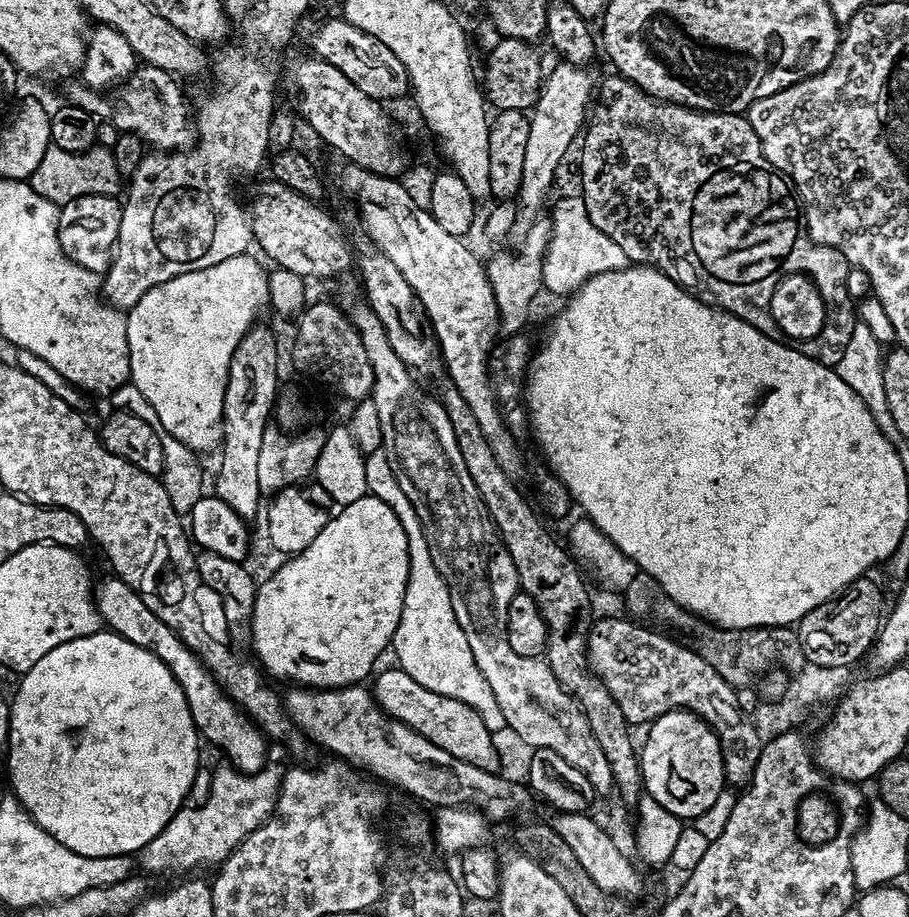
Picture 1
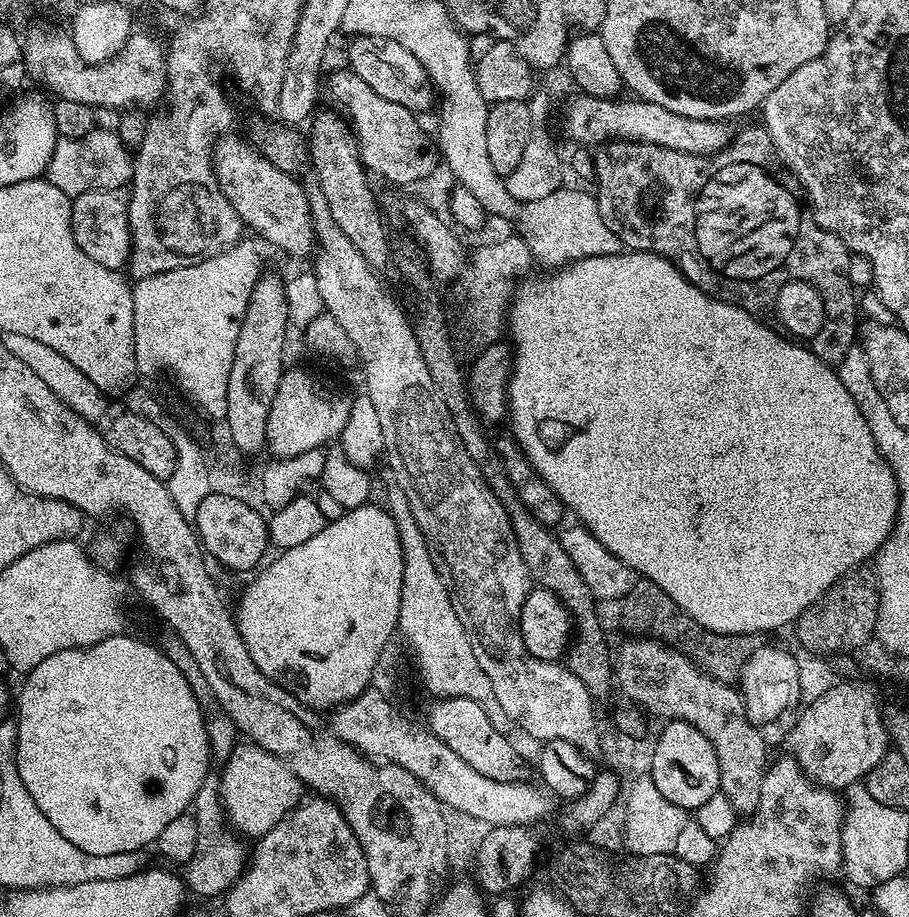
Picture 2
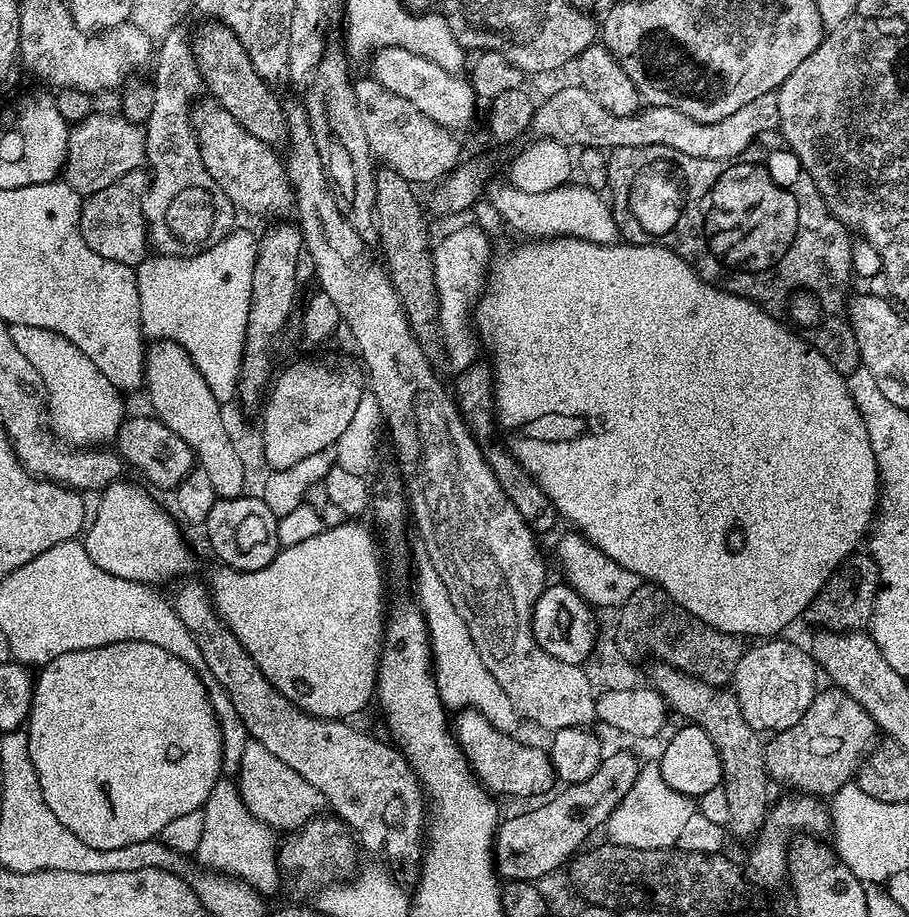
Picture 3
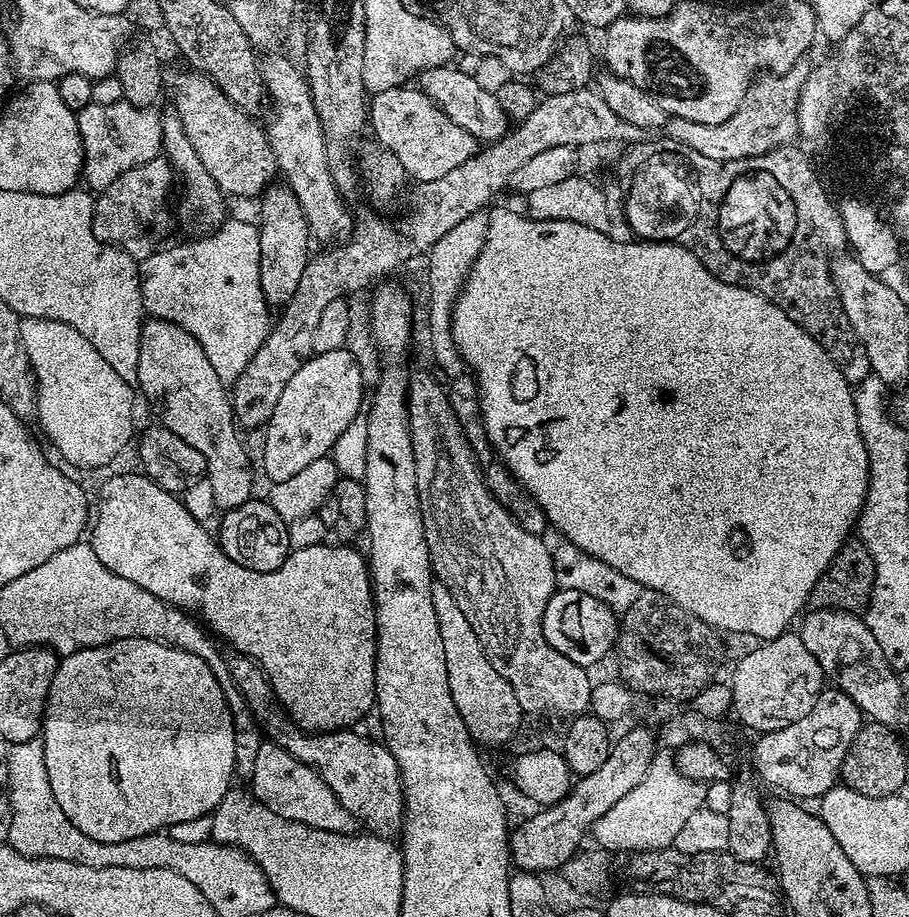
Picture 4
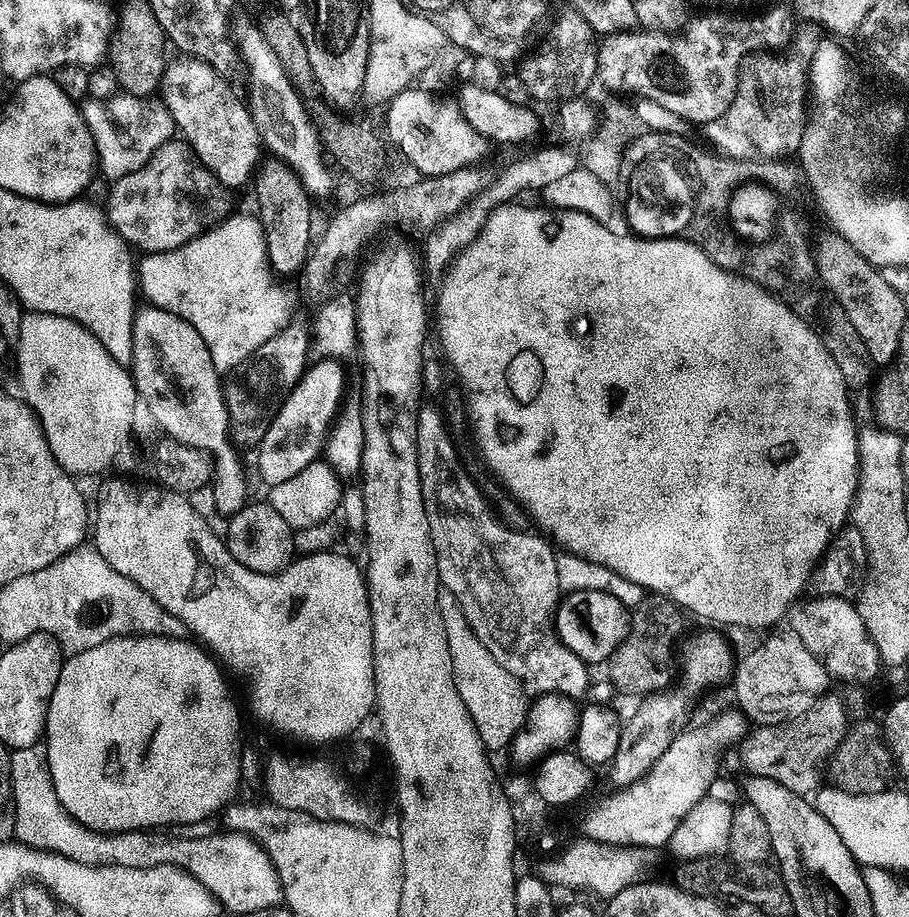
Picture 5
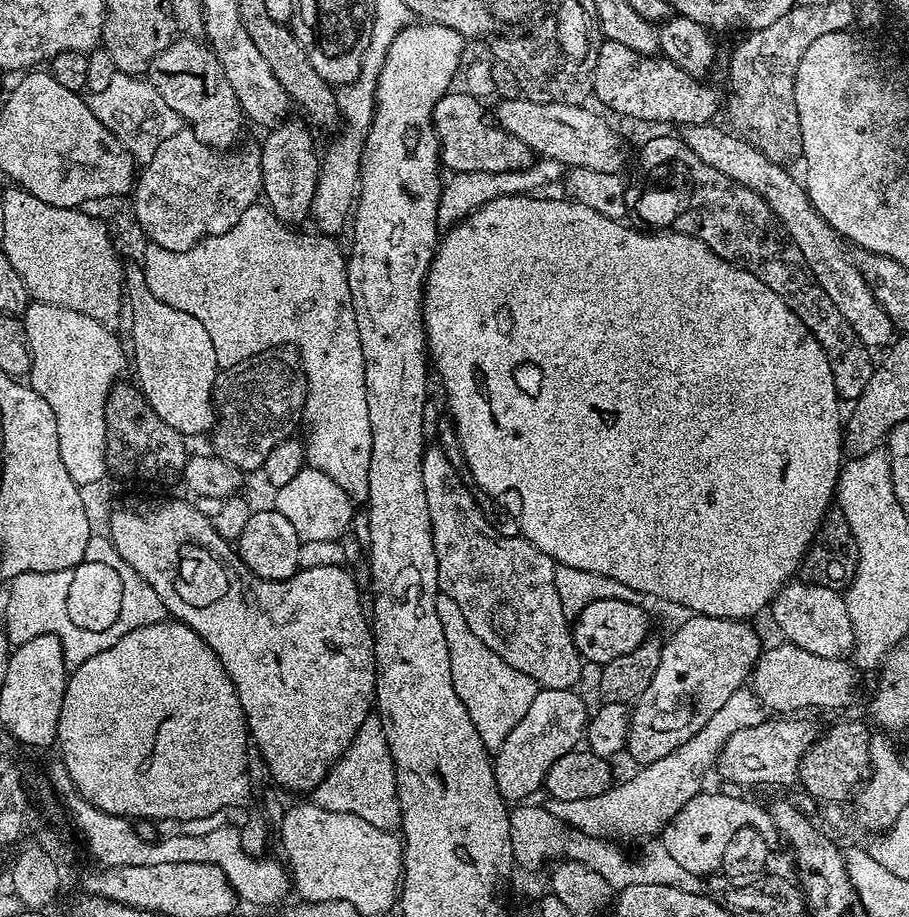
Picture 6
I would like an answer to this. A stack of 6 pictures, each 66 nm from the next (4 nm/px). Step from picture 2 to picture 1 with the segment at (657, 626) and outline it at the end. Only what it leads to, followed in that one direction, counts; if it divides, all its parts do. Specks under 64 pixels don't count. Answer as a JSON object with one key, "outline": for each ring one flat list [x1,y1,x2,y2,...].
{"outline":[[637,571,634,582,626,586,622,600,628,607,627,615,637,621,688,632,687,639,691,647,695,648,702,658,706,658,706,662,710,662,710,666,714,666,714,670,718,670,722,678,726,678,730,687,737,690,743,690,747,684,754,683,763,672,768,672,771,668,785,668,788,674,795,674,806,663,795,627,717,628,678,606,678,602,674,602,670,594,666,594,666,590,662,590,662,586,658,586,658,582,654,582,654,578,650,578,650,574,645,572]]}

